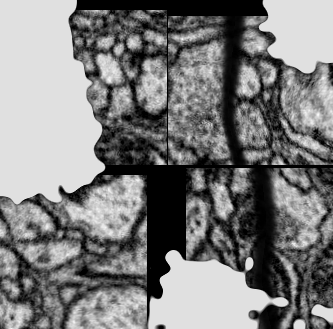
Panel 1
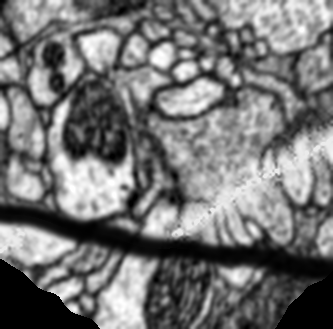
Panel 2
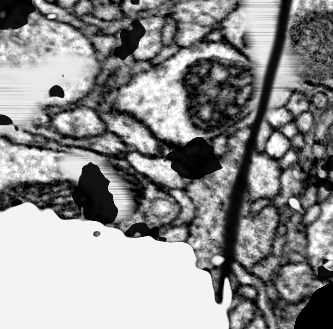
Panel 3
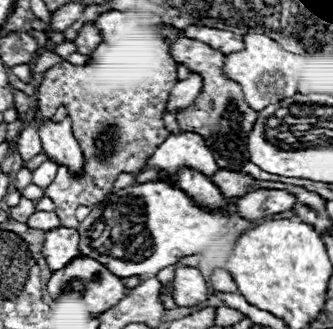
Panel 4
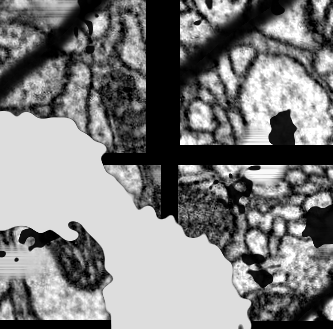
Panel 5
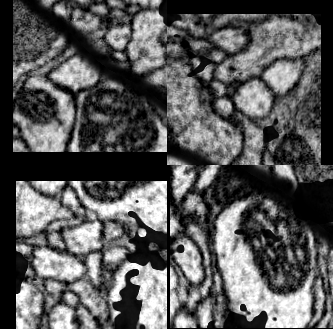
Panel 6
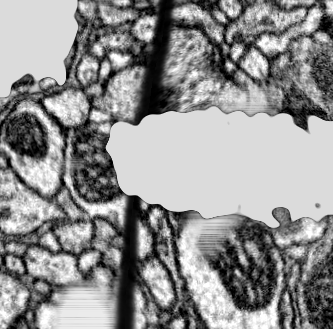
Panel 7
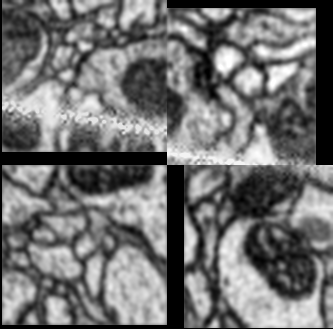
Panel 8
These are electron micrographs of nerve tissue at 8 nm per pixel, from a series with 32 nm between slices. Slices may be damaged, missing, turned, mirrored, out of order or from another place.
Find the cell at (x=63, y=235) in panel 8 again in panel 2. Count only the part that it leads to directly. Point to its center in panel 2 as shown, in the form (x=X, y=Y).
(x=21, y=186)

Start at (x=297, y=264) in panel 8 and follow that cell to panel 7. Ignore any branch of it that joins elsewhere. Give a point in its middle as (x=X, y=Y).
(x=235, y=282)

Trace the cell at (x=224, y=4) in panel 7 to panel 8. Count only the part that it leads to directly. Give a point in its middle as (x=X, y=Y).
(x=216, y=12)

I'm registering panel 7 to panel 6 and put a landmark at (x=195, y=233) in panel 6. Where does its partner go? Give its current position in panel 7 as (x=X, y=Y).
(x=160, y=253)

